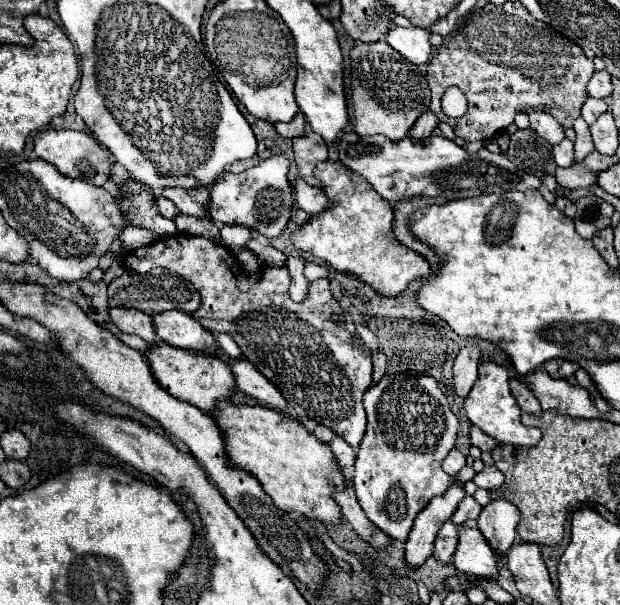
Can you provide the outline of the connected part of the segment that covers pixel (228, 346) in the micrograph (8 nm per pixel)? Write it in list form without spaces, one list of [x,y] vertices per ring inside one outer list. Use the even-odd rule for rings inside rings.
[[[216,334],[216,340],[220,342],[220,348],[222,348],[222,352],[226,352],[226,356],[230,356],[230,358],[240,358],[240,348],[238,348],[238,344],[234,342],[234,338],[230,338],[230,336],[226,336],[226,334]]]

